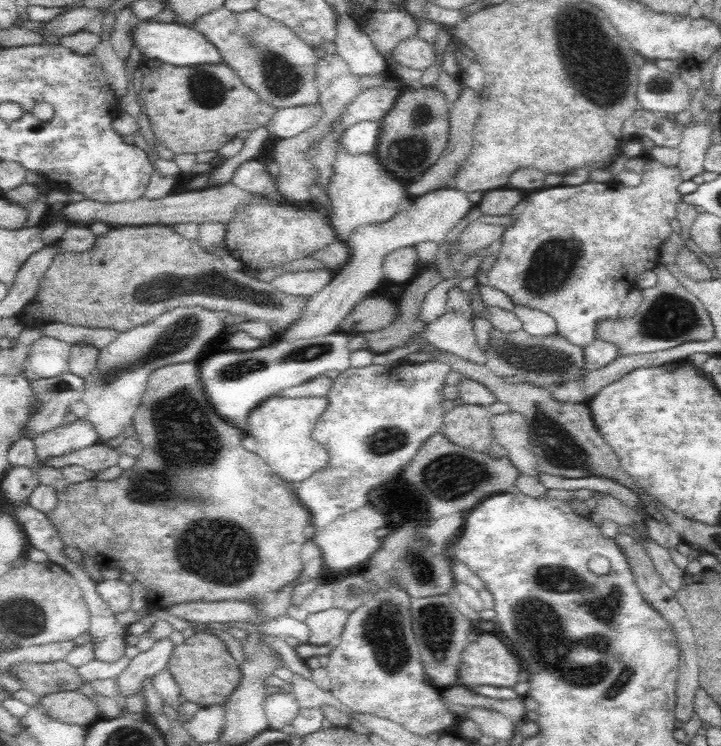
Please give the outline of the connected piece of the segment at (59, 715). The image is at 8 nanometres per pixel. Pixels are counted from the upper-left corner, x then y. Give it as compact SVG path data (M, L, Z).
M58 691L41 697L40 705L52 717L64 723L91 725L101 718L95 698L81 691Z

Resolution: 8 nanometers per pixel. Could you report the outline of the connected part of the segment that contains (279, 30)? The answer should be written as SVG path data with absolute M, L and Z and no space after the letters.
M222 5L212 12L200 15L191 28L216 46L222 62L240 76L244 84L256 92L260 99L276 110L319 100L319 89L315 81L318 58L314 48L300 40L288 26L262 15L256 9L232 12Z

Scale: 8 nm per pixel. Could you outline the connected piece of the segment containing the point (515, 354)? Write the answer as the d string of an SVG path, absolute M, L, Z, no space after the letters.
M492 326L485 355L486 367L498 377L515 377L517 383L532 384L548 391L580 379L586 367L584 347L570 343L558 333L532 336L524 329L506 333Z

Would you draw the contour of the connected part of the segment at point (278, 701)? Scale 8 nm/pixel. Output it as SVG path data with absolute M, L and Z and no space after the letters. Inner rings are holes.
M278 692L266 696L263 709L268 721L268 728L286 730L301 708L298 706L293 693Z

